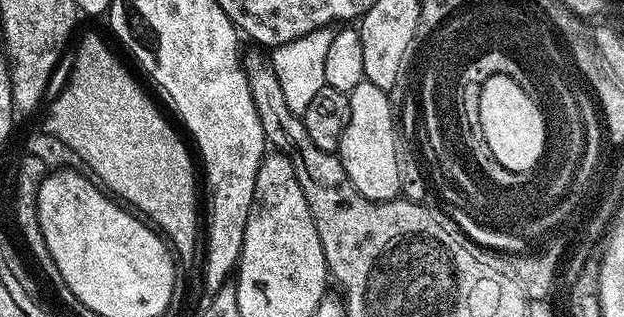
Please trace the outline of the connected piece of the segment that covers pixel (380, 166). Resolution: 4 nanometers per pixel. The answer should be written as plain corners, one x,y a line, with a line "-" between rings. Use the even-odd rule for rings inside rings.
370,82
355,84
349,95
349,119
343,128
339,157
351,184
372,202
391,202
402,193
401,175
395,150
397,135
393,127
389,95

